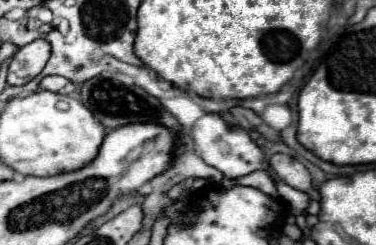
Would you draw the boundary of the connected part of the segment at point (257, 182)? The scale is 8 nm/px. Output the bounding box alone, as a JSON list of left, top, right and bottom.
[240,170,280,198]

